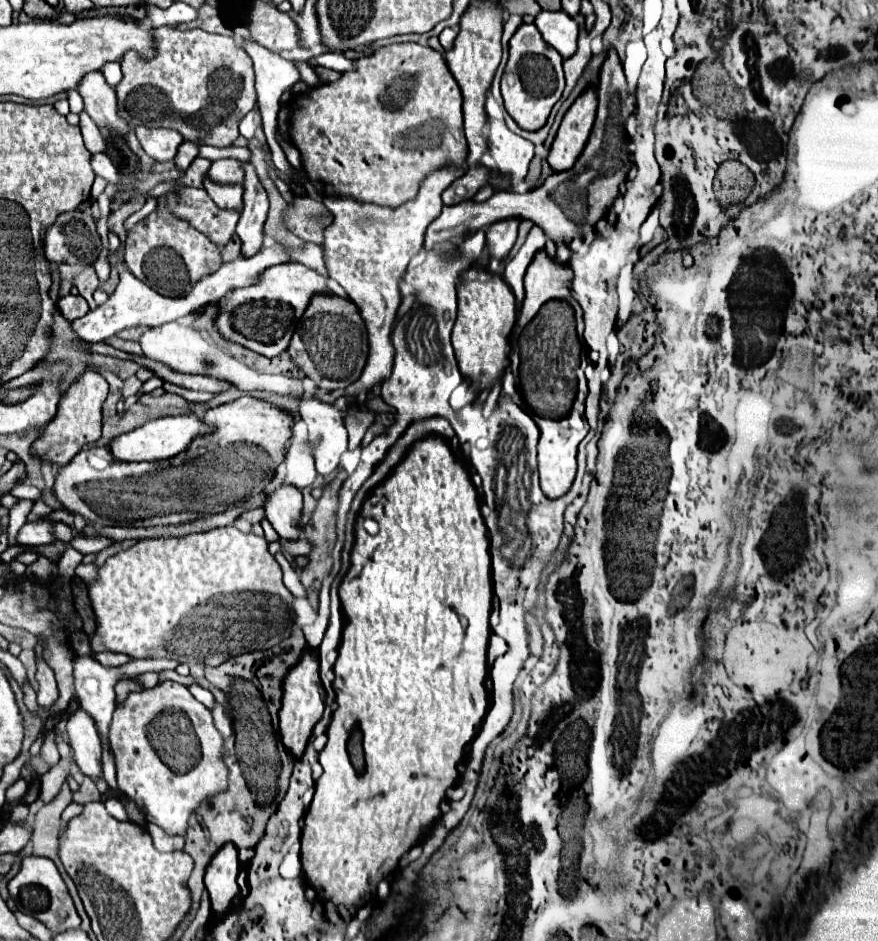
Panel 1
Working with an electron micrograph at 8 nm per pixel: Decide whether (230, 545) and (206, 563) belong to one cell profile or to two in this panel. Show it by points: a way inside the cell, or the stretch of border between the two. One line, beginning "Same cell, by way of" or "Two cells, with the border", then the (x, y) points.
Same cell, by way of (220, 559)

